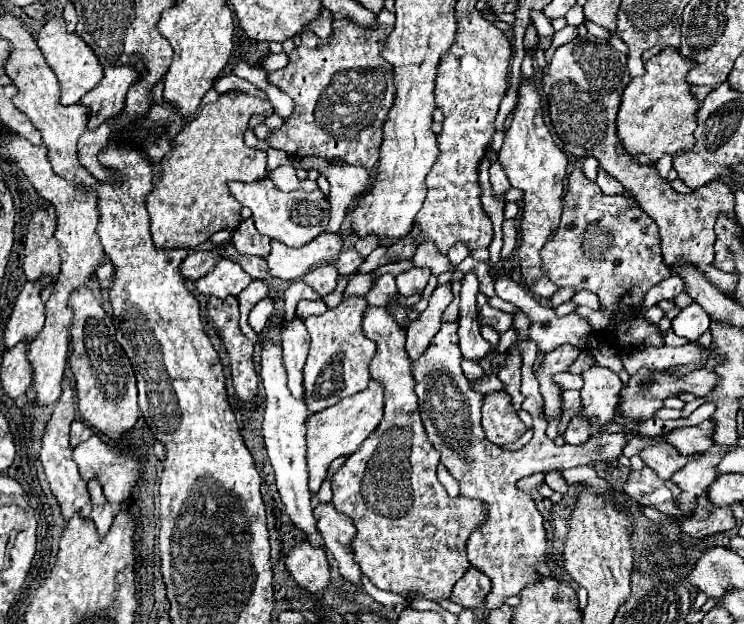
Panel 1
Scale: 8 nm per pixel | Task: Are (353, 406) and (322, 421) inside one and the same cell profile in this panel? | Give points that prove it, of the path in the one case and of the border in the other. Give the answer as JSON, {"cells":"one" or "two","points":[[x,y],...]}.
{"cells":"one","points":[[344,416]]}

